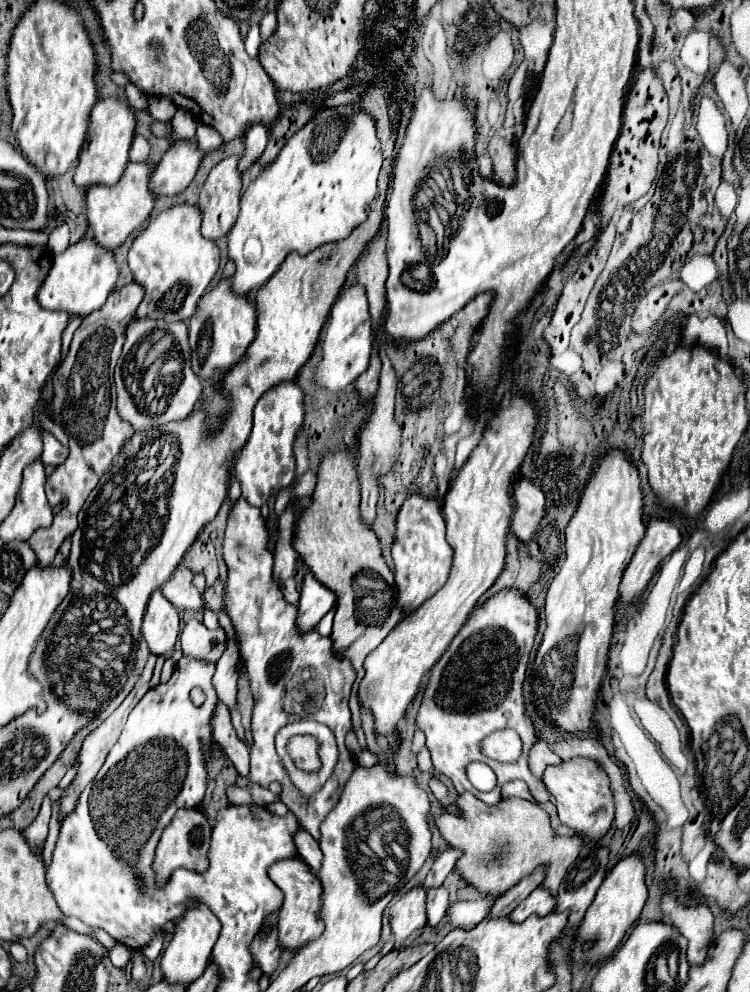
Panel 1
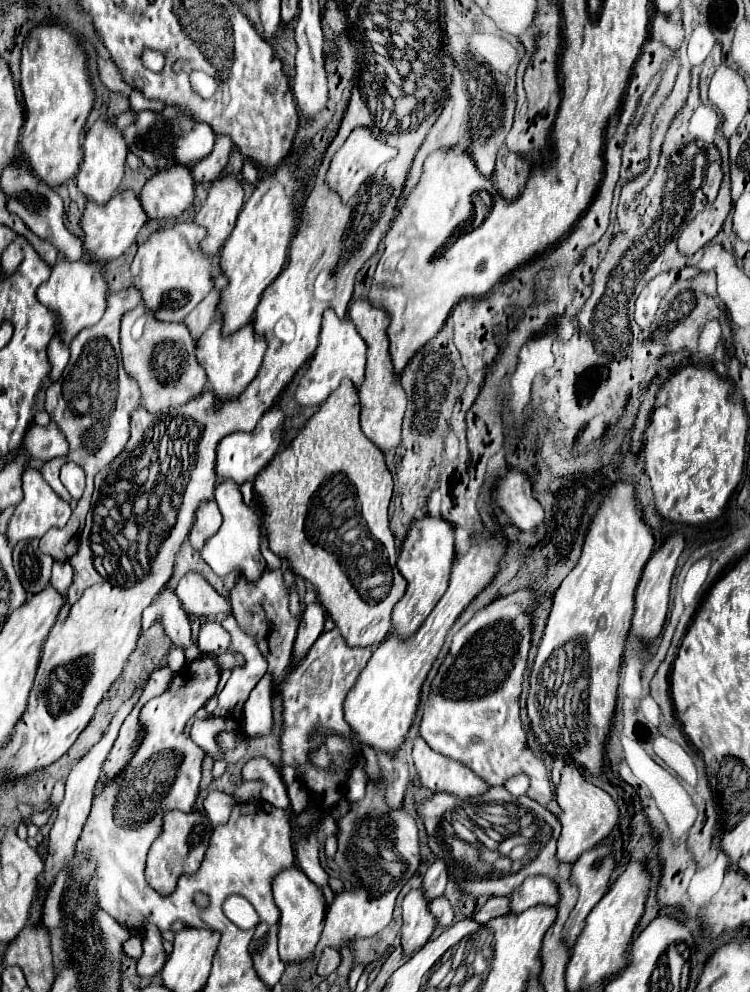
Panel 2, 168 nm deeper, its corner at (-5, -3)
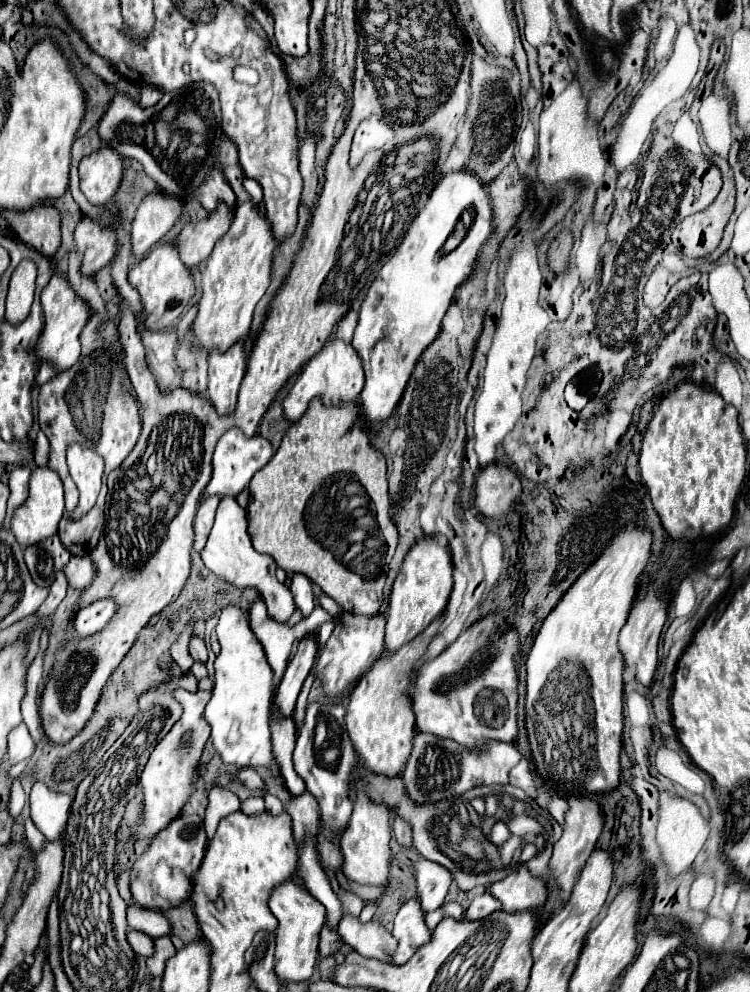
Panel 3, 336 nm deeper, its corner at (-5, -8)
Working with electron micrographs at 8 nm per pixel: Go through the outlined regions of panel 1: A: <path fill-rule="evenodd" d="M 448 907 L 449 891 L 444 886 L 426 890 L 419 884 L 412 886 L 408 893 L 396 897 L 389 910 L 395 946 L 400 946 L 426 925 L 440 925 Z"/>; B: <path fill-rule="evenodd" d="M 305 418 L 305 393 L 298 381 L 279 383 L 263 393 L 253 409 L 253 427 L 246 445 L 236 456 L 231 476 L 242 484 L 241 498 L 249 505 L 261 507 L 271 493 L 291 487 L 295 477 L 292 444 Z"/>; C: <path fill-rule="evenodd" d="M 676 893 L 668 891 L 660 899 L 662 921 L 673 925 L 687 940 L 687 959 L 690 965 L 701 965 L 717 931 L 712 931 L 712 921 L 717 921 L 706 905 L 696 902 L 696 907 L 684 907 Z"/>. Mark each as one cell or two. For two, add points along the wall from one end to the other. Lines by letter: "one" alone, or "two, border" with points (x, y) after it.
A: two, border (427, 890), (424, 900), (427, 924)
B: one
C: one

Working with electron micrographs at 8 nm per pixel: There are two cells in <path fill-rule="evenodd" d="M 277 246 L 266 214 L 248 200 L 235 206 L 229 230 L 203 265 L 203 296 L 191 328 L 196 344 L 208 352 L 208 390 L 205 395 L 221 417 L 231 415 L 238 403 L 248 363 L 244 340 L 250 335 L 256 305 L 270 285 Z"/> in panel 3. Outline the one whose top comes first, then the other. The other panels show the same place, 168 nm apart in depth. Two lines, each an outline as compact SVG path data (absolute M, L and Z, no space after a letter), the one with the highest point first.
M248 200L235 206L229 230L203 265L203 296L191 327L200 348L206 352L224 352L237 341L248 338L256 305L270 285L277 246L272 224L258 205Z
M244 340L237 341L227 351L208 352L208 390L206 396L217 415L225 417L235 411L241 382L247 372L248 356Z

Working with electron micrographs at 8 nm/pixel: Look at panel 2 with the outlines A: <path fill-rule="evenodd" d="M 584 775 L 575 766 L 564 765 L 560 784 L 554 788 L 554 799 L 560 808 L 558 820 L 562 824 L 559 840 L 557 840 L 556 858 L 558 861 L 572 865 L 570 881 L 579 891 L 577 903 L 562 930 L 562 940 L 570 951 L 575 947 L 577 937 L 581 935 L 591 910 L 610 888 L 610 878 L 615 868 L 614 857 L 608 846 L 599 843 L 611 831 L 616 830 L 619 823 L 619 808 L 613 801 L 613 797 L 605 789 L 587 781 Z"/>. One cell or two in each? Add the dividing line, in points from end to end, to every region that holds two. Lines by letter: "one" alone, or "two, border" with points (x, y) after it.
A: two, border (598, 844), (587, 849), (571, 864)

